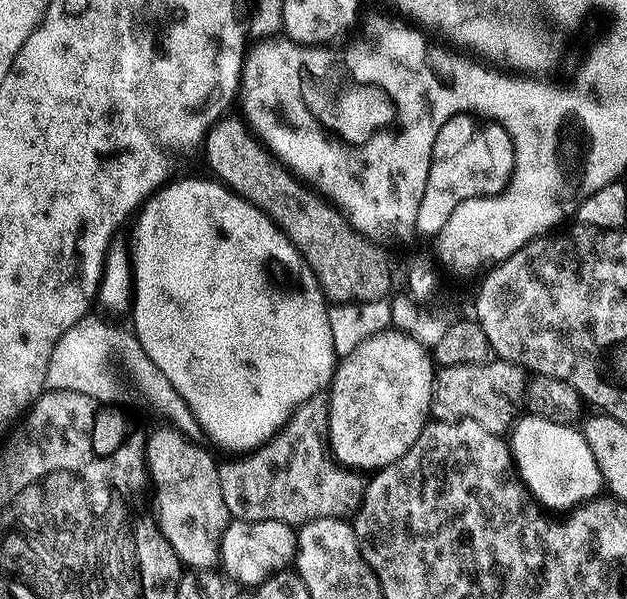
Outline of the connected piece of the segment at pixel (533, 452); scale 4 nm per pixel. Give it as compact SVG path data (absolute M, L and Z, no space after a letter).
M526 415L513 426L508 444L527 490L534 493L540 491L536 495L539 506L547 510L570 509L603 492L602 476L596 459L584 435L574 425L561 425L548 417Z

